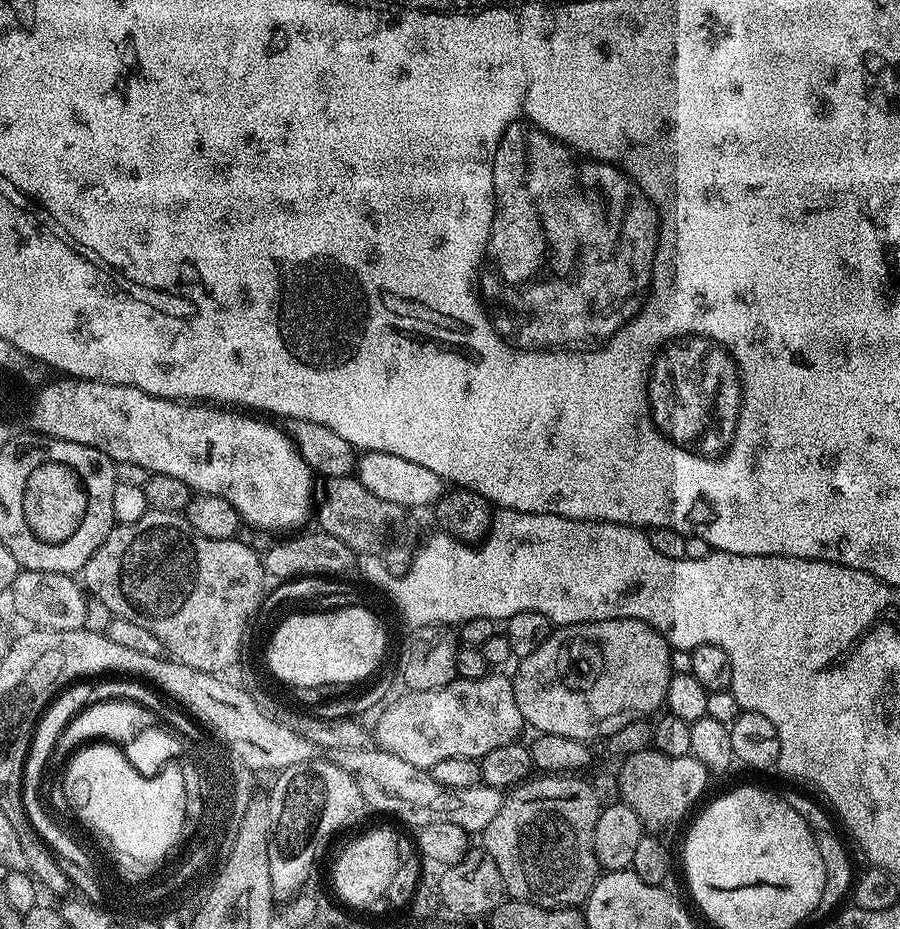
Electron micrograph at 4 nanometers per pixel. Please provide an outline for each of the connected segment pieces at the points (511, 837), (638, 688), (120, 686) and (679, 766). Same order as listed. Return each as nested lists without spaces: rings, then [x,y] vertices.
[[[544,774],[511,789],[505,795],[494,820],[482,833],[483,851],[494,858],[498,874],[502,874],[505,893],[513,900],[540,904],[544,908],[580,906],[587,901],[598,879],[596,854],[592,850],[594,826],[602,805],[596,800],[591,783],[572,774]]]
[[[592,620],[589,624],[570,624],[557,627],[529,656],[523,657],[511,677],[514,698],[525,725],[537,728],[540,734],[562,734],[593,742],[607,738],[614,730],[622,730],[626,722],[651,717],[656,707],[666,698],[668,683],[673,676],[668,643],[648,624],[640,620]]]
[[[110,678],[90,682],[78,682],[57,696],[52,704],[45,709],[43,716],[33,732],[31,746],[28,750],[26,766],[36,769],[49,765],[51,756],[56,749],[61,734],[65,731],[69,721],[77,716],[88,704],[104,703],[107,700],[127,700],[129,703],[140,704],[154,713],[161,713],[163,699],[161,695],[149,685],[132,678]]]
[[[649,750],[625,756],[621,764],[624,765],[618,768],[620,800],[628,805],[640,819],[641,825],[652,834],[663,833],[663,828],[671,820],[680,820],[692,807],[695,809],[696,799],[703,794],[710,780],[706,766],[702,766],[702,762],[698,762],[691,754],[667,757],[666,754]]]

